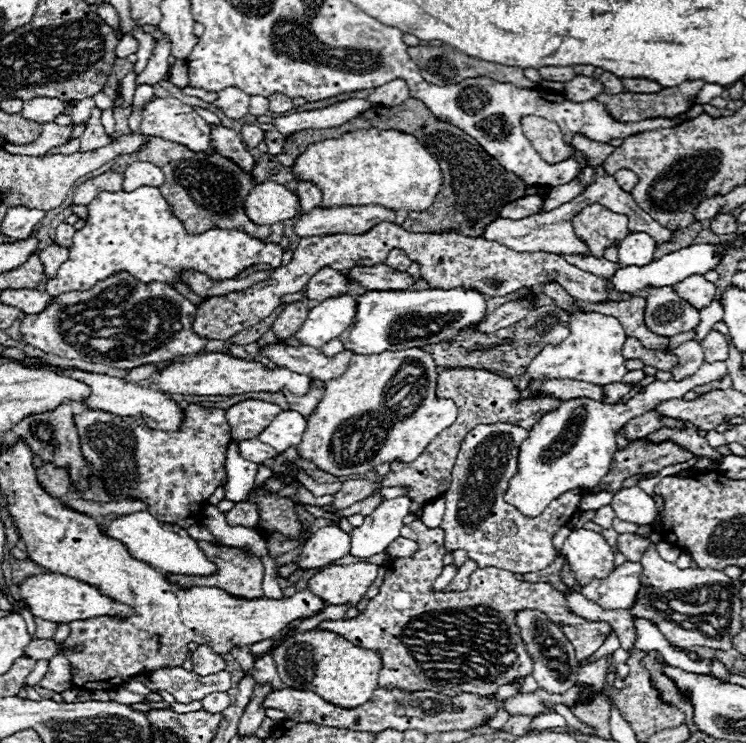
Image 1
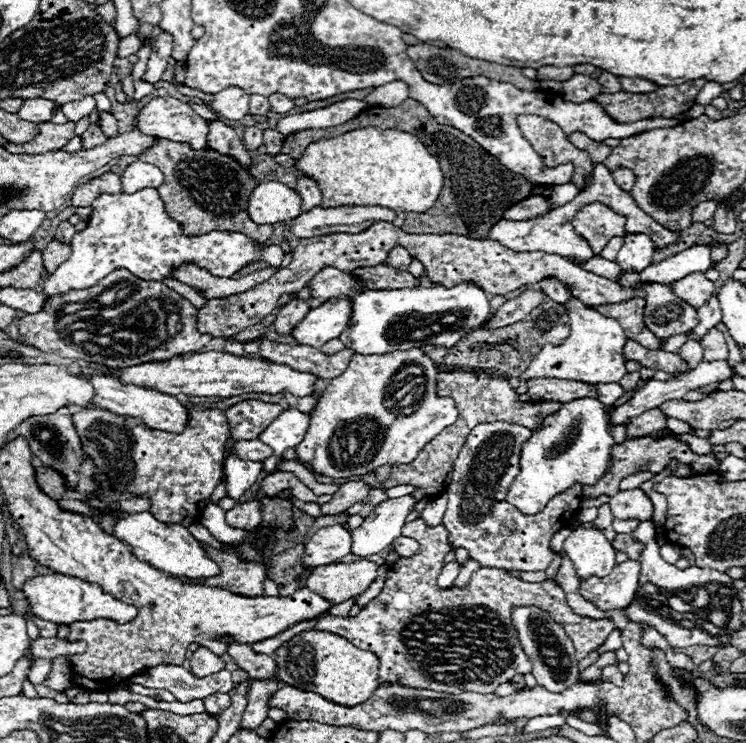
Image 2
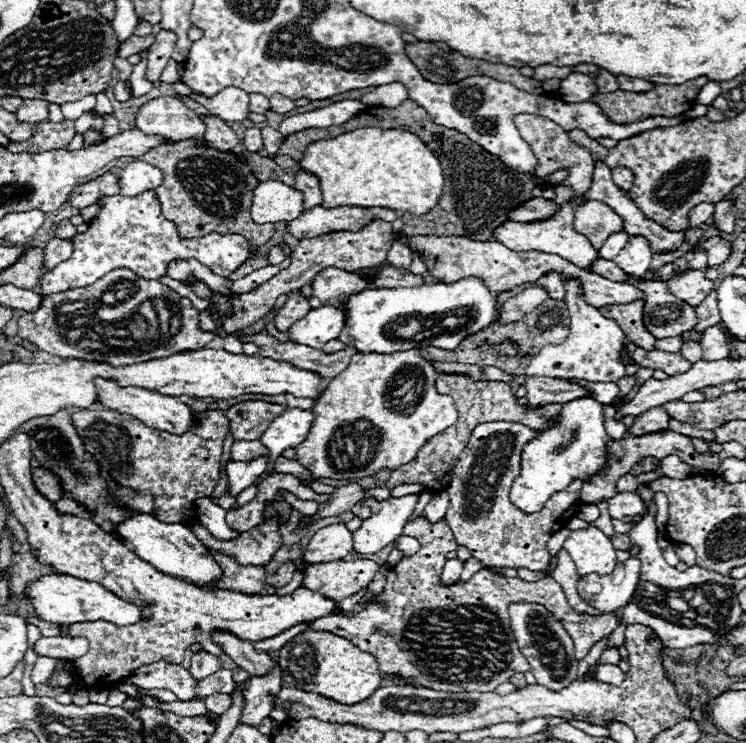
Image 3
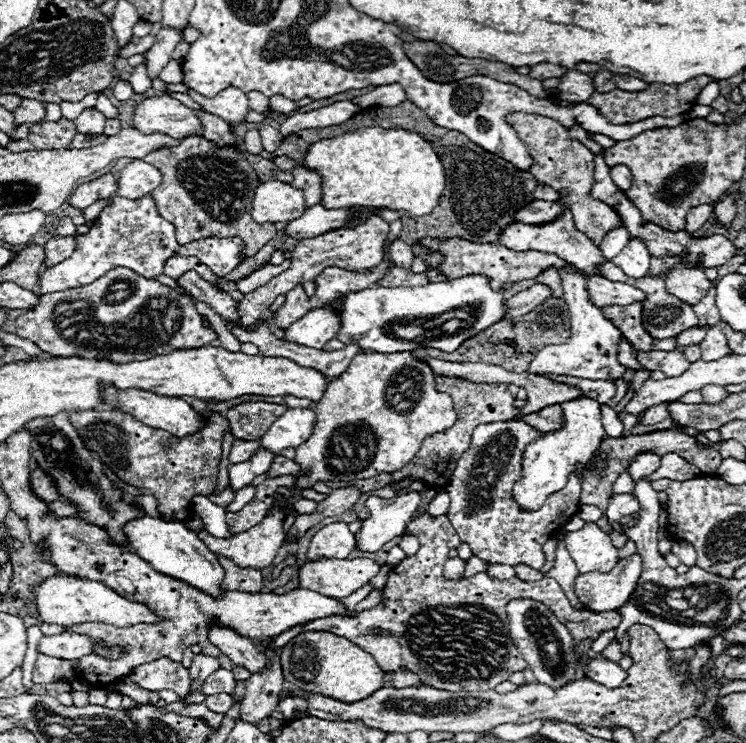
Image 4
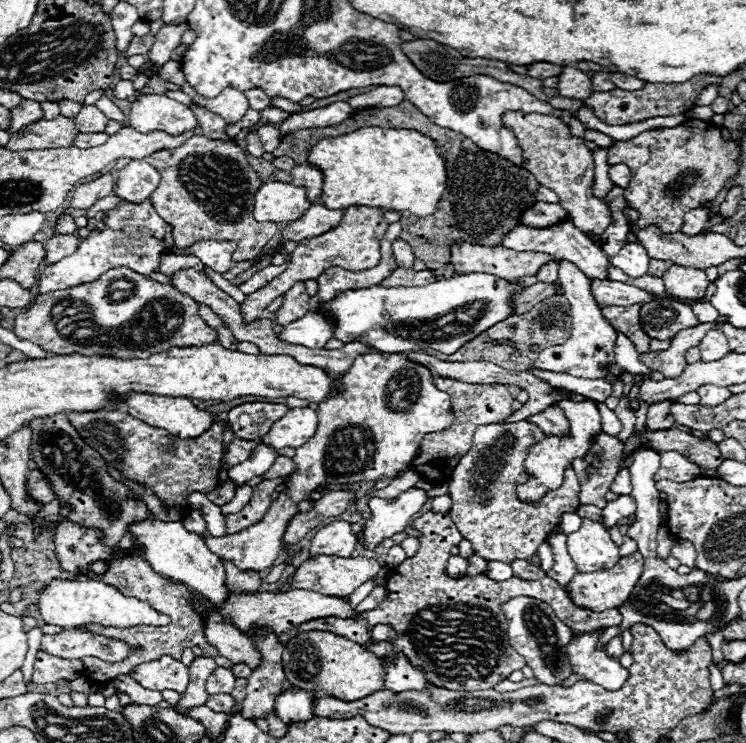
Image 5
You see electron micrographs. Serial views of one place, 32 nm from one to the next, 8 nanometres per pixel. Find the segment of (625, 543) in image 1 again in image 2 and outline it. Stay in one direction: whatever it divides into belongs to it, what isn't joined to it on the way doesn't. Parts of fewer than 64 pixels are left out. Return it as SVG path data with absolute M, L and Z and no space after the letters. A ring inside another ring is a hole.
M618 534L616 540L614 540L614 548L616 548L616 550L622 550L622 552L624 552L628 558L632 558L632 560L634 560L634 558L636 558L636 560L640 558L640 548L636 548L636 546L638 546L638 544L632 540L630 534Z

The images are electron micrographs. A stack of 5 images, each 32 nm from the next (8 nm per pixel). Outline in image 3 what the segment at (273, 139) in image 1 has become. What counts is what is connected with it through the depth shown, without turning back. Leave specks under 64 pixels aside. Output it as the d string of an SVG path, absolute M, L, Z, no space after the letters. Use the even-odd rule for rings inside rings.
M270 126L262 128L262 138L264 138L264 148L266 148L268 154L276 154L280 150L282 140L284 140L284 136L278 130L270 128Z

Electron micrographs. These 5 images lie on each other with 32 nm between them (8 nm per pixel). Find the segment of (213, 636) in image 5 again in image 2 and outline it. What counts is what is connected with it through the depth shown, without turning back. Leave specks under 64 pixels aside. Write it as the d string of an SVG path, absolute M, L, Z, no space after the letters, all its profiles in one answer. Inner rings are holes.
M230 640L228 646L228 654L236 660L236 664L248 672L254 680L272 680L276 676L276 662L272 656L268 654L256 654L252 650L250 644L238 644L234 640Z

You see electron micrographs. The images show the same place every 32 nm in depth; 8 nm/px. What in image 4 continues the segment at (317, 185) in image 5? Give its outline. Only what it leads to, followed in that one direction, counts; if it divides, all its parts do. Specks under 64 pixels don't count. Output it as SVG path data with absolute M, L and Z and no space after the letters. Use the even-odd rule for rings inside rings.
M304 166L294 168L292 174L294 174L294 182L292 184L304 192L304 200L306 200L308 208L320 204L320 200L322 200L322 182L320 182L320 176L316 172L304 168Z

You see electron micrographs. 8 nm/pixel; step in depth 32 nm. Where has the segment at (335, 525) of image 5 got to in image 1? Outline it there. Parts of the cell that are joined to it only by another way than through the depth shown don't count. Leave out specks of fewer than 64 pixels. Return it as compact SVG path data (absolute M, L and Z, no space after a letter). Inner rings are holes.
M324 526L302 544L302 552L296 562L280 566L278 574L282 578L290 578L296 570L320 568L346 554L350 554L350 536L338 526Z

